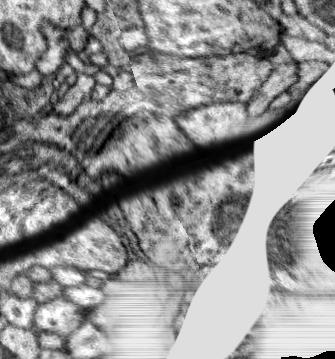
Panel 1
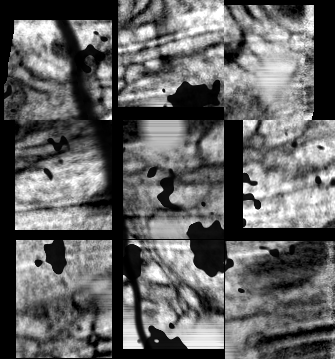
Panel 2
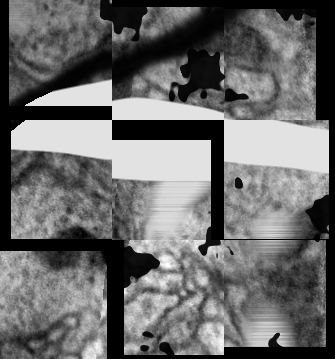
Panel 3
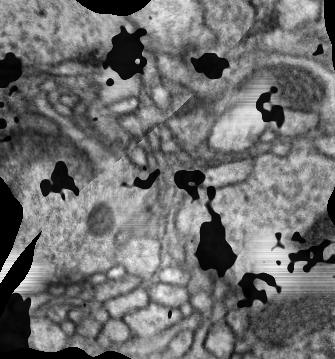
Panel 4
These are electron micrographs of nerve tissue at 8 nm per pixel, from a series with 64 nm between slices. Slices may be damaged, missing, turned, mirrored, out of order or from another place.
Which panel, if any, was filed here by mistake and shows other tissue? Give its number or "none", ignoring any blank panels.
none

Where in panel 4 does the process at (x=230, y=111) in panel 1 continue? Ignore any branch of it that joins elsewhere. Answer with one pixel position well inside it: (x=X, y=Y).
(x=239, y=130)

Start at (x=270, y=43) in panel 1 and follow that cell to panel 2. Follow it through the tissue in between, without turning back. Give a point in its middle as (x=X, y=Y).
(x=208, y=2)

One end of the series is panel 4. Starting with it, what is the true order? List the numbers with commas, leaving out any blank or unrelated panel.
4, 3, 2, 1

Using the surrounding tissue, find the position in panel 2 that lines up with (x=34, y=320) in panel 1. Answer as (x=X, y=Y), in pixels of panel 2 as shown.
(x=94, y=330)

